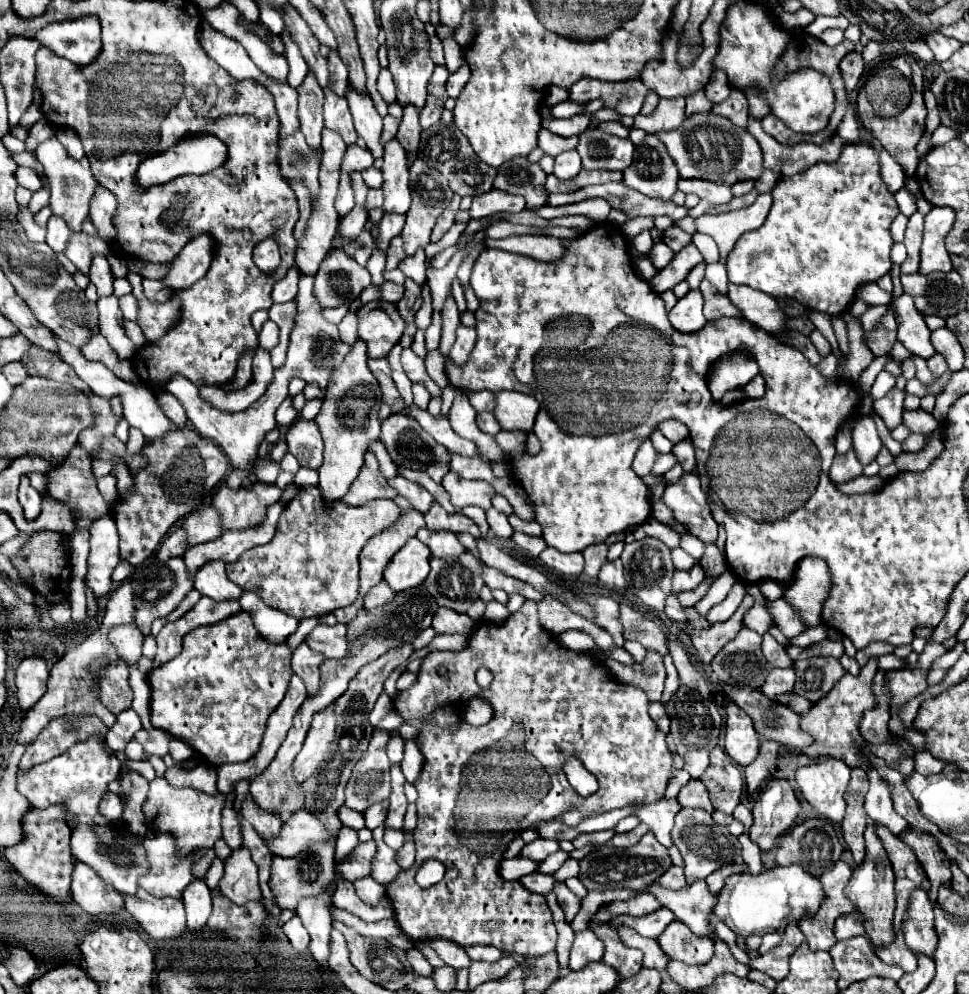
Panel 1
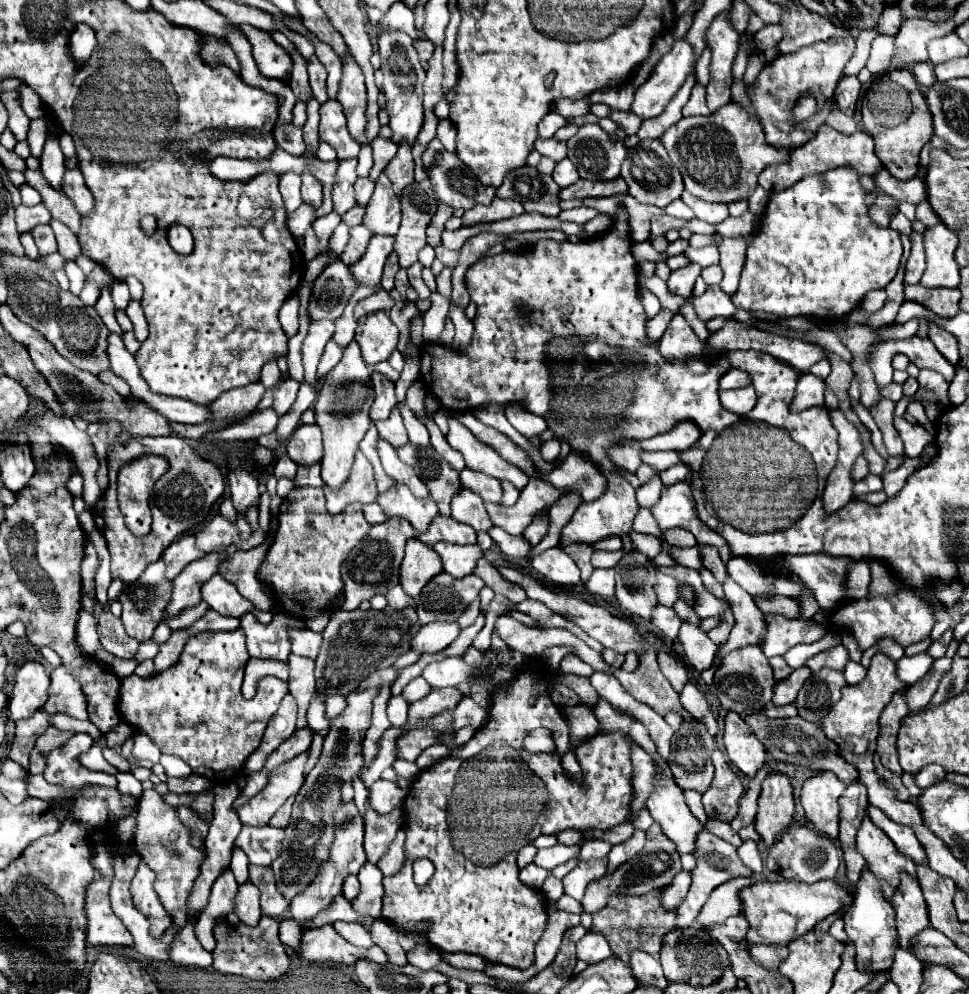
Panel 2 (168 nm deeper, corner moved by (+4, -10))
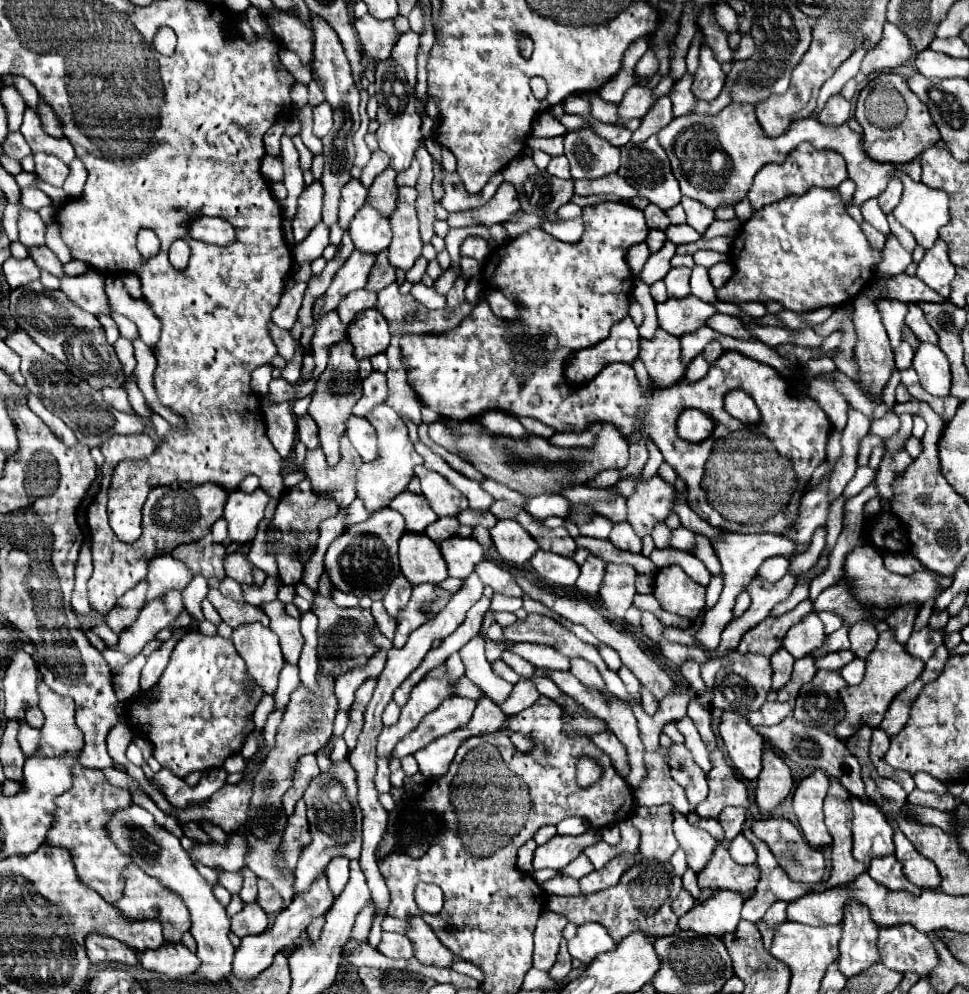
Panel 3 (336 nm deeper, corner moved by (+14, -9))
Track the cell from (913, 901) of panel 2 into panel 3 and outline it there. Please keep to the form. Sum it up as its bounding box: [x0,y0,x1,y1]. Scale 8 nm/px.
[869,855,921,893]

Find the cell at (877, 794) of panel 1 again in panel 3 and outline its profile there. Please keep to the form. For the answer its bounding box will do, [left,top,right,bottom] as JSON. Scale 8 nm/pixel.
[891,821,941,889]

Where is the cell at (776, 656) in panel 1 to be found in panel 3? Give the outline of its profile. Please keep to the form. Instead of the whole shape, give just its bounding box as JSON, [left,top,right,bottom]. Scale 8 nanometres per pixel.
[771,649,793,691]

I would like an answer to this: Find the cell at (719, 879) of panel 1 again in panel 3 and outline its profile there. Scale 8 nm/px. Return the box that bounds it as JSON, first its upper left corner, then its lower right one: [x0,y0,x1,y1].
[679,891,743,937]

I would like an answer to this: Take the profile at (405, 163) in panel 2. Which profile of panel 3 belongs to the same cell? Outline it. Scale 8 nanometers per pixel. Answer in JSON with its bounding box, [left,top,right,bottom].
[367,169,397,217]

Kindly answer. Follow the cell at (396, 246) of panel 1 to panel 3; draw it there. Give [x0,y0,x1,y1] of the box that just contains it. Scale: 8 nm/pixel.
[365,251,395,291]

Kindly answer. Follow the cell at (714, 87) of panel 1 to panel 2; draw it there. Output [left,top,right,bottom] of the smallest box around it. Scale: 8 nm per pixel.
[706,10,739,112]

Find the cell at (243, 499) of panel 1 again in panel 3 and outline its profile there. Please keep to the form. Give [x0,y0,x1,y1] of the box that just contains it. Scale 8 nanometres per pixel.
[171,533,225,579]

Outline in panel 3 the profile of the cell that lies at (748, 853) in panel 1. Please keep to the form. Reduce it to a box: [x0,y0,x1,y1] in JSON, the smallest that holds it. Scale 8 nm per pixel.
[729,835,757,865]

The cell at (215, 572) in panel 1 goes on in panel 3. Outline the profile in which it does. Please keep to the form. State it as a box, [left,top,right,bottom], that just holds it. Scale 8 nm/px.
[207,589,269,629]

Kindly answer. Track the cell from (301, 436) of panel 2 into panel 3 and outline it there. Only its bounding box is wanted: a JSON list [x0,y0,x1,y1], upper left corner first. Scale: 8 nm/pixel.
[297,415,319,449]

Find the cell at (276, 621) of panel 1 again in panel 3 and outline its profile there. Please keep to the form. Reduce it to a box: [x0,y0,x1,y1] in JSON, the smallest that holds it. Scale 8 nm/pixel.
[233,623,285,695]

